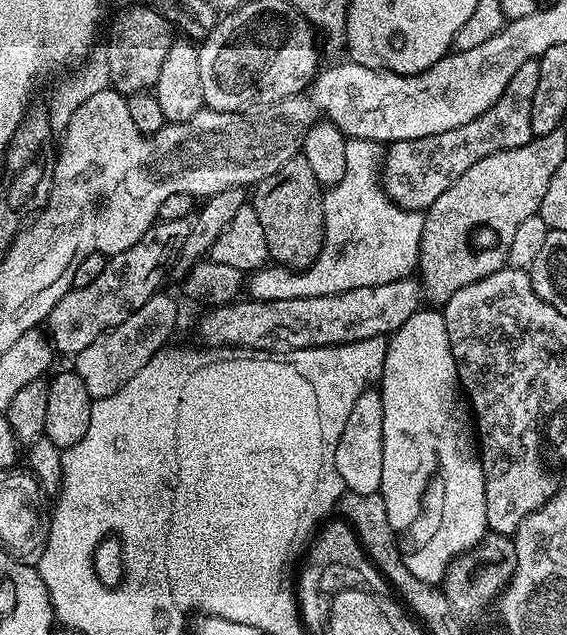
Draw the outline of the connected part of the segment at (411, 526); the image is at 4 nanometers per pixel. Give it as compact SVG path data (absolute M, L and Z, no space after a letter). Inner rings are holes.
M421 308L387 339L386 360L378 379L382 400L382 484L378 491L386 504L386 516L404 554L404 563L418 580L443 583L452 563L489 533L486 520L484 469L474 437L474 422L462 397L446 320L436 308Z

